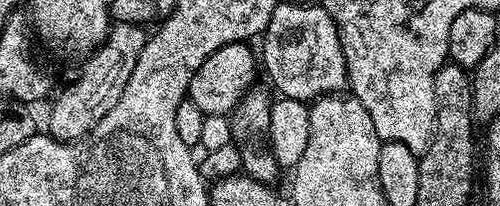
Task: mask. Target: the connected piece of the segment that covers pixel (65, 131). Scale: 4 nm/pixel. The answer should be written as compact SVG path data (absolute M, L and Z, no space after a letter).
M115 23L107 32L107 39L96 51L82 60L83 68L71 85L59 96L54 96L55 104L47 115L46 134L61 145L84 139L95 128L97 121L117 105L121 93L125 93L125 85L129 85L129 76L133 73L133 65L137 65L137 57L141 57L141 49L145 49L149 38L142 26L130 23Z

